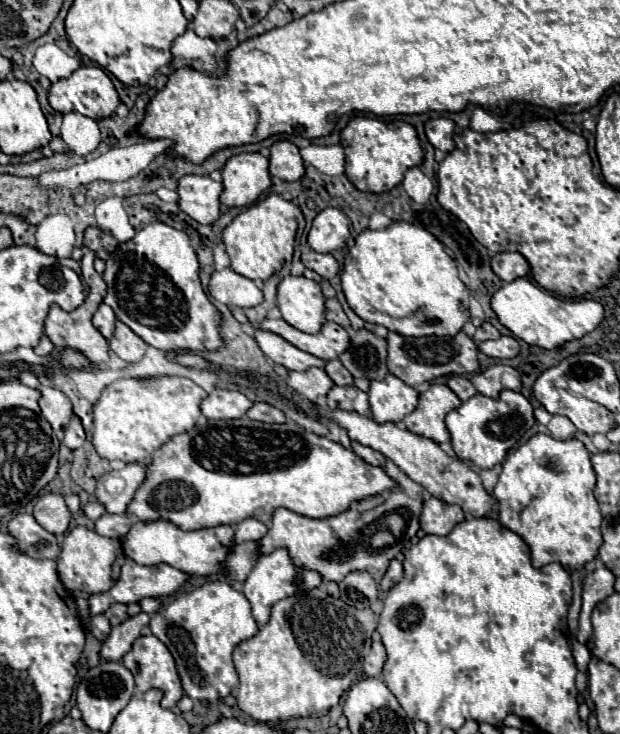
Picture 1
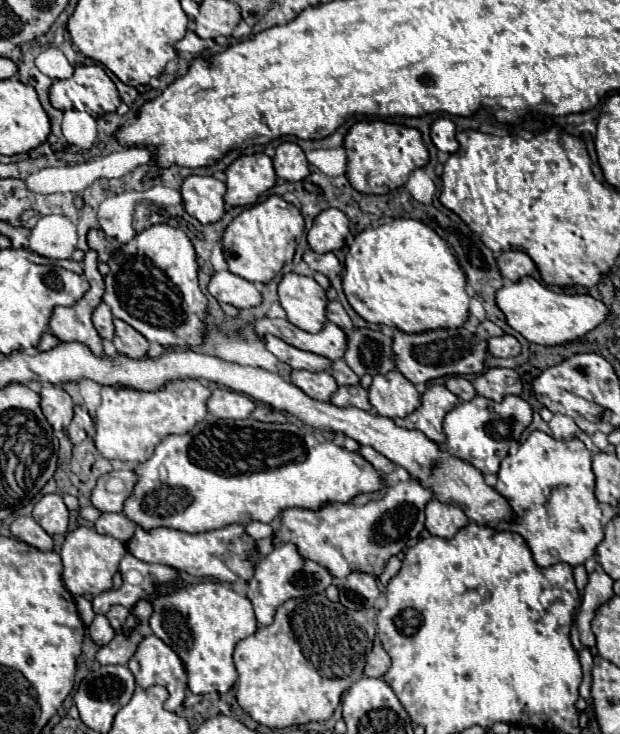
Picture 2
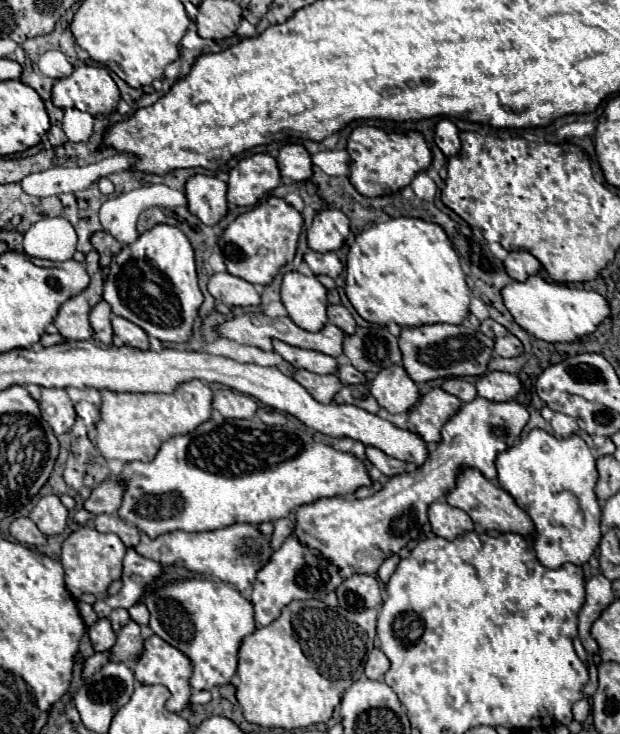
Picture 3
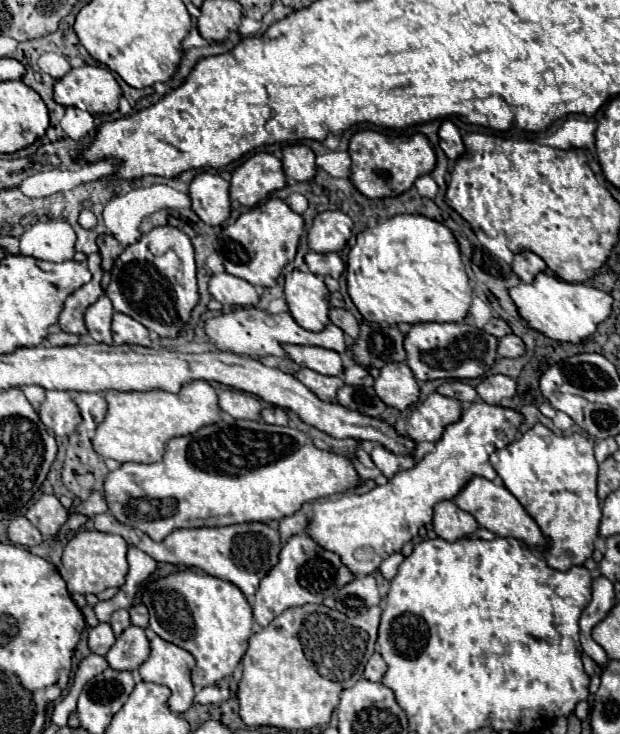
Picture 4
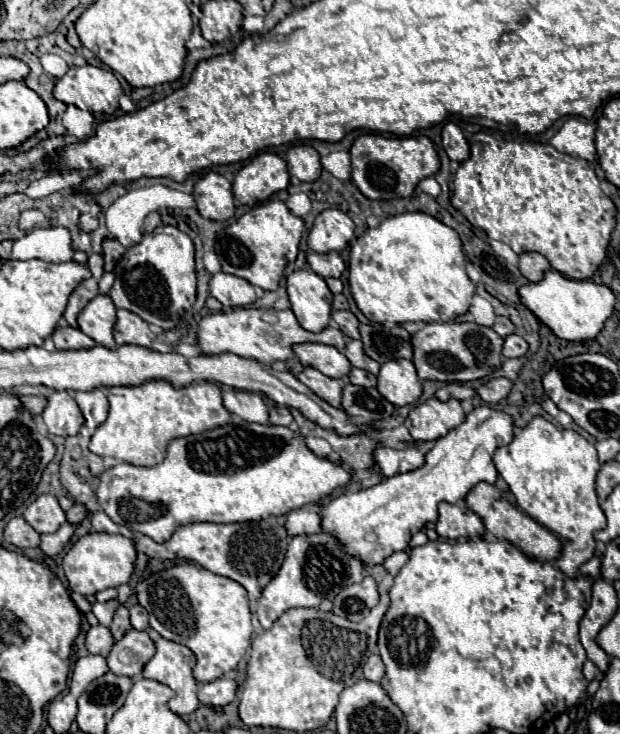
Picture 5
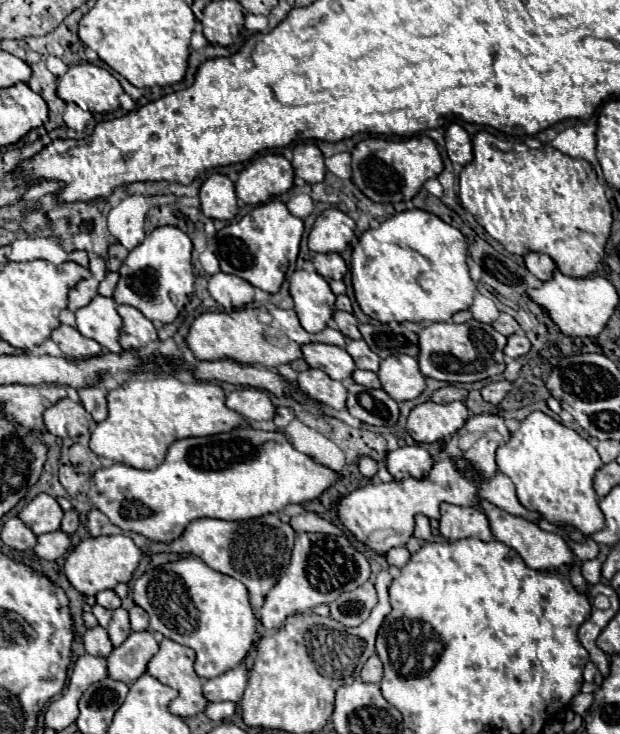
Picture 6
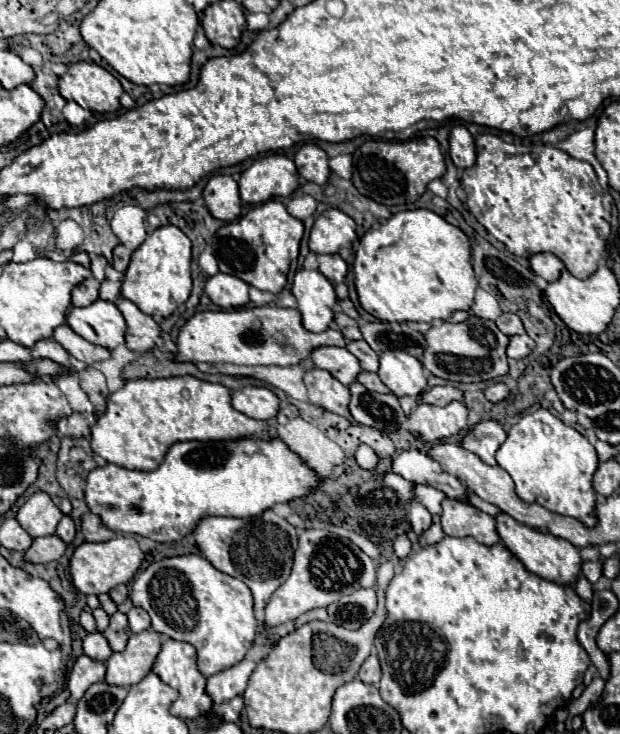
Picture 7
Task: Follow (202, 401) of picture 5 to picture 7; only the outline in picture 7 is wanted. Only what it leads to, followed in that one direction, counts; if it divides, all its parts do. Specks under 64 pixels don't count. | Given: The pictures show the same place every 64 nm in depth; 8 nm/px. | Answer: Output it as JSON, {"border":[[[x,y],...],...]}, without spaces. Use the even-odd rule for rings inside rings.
{"border":[[[174,376],[174,378],[134,378],[108,396],[108,406],[104,416],[98,418],[92,428],[92,452],[106,458],[112,464],[130,468],[130,470],[156,470],[168,448],[174,442],[182,440],[234,440],[244,436],[262,436],[266,422],[252,420],[242,412],[234,410],[230,404],[230,392],[222,384],[202,382],[194,376]]]}

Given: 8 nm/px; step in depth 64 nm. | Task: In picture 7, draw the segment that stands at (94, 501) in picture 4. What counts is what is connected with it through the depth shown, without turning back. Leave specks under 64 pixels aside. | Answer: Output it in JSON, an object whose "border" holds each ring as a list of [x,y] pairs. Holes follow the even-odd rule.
{"border":[[[66,514],[66,516],[62,516],[62,520],[60,520],[58,528],[56,528],[56,536],[60,536],[66,544],[70,544],[70,542],[72,542],[72,538],[74,538],[74,534],[76,534],[74,520],[72,520],[68,514]]]}

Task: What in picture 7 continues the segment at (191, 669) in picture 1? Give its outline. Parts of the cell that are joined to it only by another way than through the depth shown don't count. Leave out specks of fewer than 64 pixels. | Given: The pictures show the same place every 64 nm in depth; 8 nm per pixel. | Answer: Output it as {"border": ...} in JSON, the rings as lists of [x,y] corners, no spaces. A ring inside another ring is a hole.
{"border":[[[184,554],[174,558],[164,558],[160,562],[150,564],[144,572],[136,576],[130,590],[130,600],[134,606],[144,608],[152,618],[152,630],[166,634],[174,640],[188,642],[198,652],[198,670],[204,676],[214,676],[240,660],[244,660],[246,652],[252,648],[258,622],[254,618],[252,610],[252,594],[250,588],[238,580],[232,578],[220,570],[216,570],[204,556],[200,554]]]}

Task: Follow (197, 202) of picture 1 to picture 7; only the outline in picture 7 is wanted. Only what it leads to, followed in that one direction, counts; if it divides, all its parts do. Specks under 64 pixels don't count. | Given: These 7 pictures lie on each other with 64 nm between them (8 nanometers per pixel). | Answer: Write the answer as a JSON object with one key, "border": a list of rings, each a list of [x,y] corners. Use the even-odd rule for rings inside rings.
{"border":[[[216,174],[208,180],[204,188],[204,202],[208,212],[224,222],[232,222],[240,216],[242,200],[238,194],[238,184],[228,174]]]}

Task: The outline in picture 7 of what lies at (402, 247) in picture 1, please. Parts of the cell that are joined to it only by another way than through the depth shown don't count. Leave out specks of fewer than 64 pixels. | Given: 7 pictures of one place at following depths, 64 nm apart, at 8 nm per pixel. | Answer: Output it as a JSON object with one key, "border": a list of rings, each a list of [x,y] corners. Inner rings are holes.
{"border":[[[430,210],[398,212],[380,228],[368,230],[360,238],[360,248],[354,256],[352,270],[360,306],[382,322],[448,320],[456,310],[470,310],[474,292],[478,288],[474,270],[470,266],[470,244],[466,234]]]}

